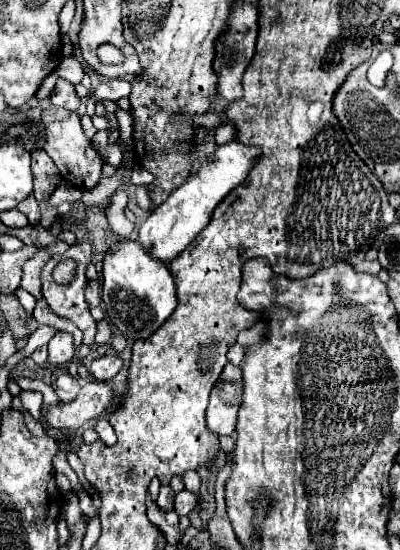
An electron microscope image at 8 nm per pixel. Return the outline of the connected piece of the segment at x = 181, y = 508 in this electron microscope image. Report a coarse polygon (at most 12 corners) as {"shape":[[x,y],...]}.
{"shape":[[181,490],[175,494],[175,512],[185,516],[193,510],[197,496]]}

